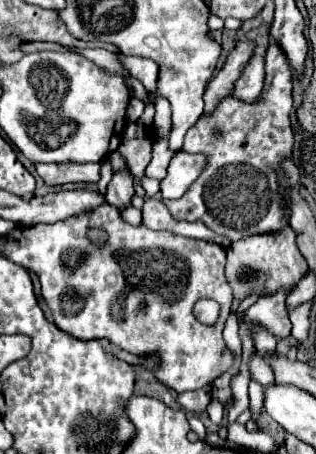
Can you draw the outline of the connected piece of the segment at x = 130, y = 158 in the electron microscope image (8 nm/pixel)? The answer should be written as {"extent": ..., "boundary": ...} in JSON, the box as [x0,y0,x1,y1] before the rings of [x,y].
{"extent":[117,139,153,197],"boundary":[[[125,139],[117,149],[125,157],[129,171],[135,177],[135,183],[133,183],[135,193],[141,197],[145,197],[145,191],[141,187],[141,177],[145,175],[145,167],[151,161],[151,153],[153,153],[151,147],[153,147],[153,143],[149,139]]]}

